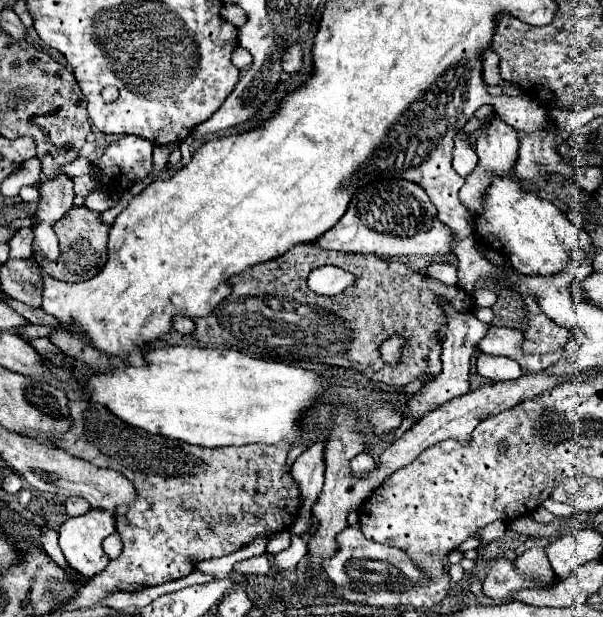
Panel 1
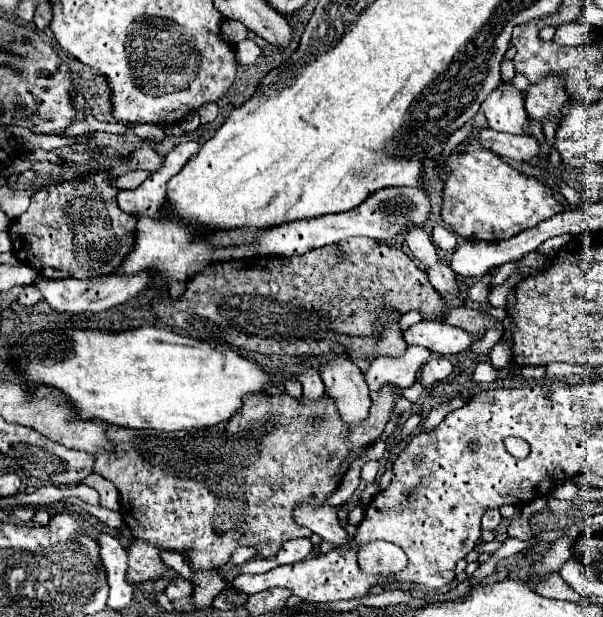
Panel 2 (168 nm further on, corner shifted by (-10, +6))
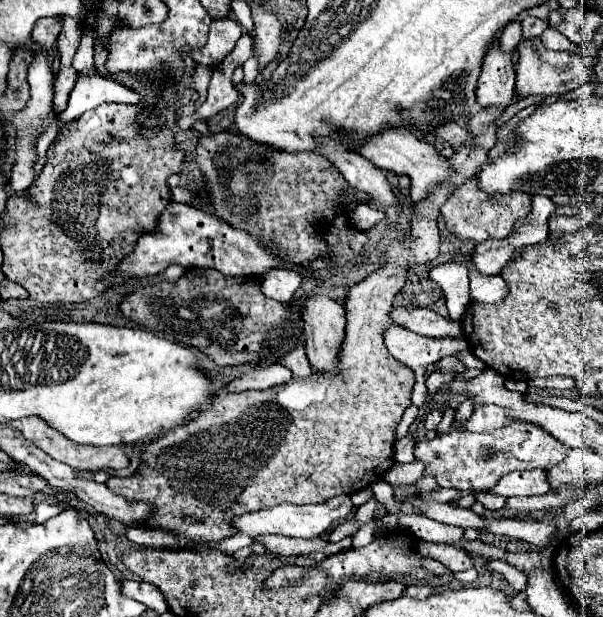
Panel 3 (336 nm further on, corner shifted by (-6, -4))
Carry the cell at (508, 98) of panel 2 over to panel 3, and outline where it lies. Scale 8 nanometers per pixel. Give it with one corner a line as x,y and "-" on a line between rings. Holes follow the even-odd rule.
500,40
490,44
486,58
482,58
482,74
478,76
476,102
480,106
498,104
510,106
514,98
514,64
512,52
500,50

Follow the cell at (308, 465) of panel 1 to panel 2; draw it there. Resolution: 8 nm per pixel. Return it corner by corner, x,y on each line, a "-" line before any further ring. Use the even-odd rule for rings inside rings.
310,370
310,372
304,372
304,374
298,374
298,380
304,388
304,398
306,400
322,400
326,396
324,384
322,384
318,372

